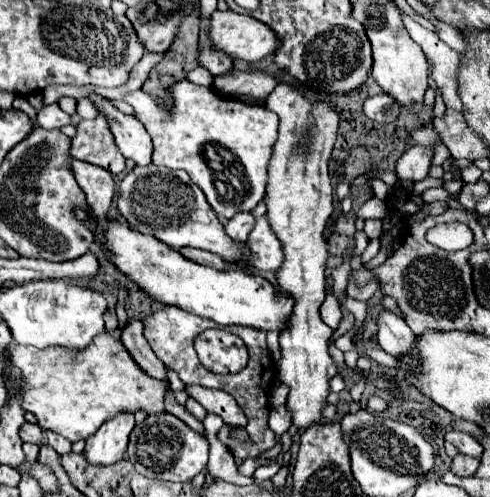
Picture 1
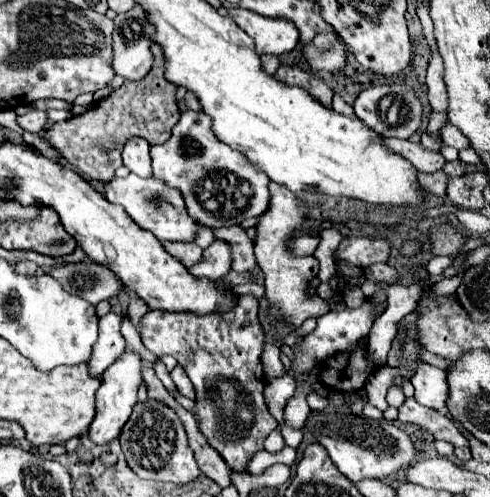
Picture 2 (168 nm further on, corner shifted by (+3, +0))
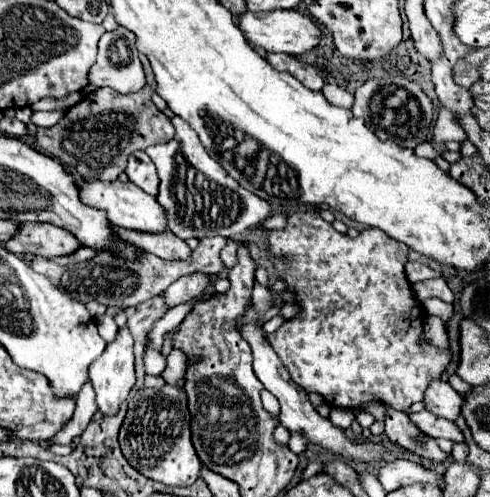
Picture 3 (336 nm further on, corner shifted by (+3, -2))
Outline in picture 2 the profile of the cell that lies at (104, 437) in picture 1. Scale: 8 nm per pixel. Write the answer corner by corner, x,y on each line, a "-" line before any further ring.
127,349
109,369
105,369
105,373
101,377
103,377
103,383
97,389
97,415
89,427
89,439
95,445
109,445
113,439
119,437
125,421
131,415
133,405
137,403
137,389
143,383
139,355
131,349

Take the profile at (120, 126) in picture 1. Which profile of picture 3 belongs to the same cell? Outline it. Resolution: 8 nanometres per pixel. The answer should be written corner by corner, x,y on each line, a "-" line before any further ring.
135,151
129,155
129,163
127,163
125,173
131,183
141,187
145,193
157,197
157,189
159,189
157,169
153,167
153,161
147,157
145,151

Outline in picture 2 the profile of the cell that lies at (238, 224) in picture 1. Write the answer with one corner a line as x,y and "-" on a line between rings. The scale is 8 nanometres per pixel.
215,239
205,251
203,251
203,259
193,265
189,271
195,277
207,277
211,281
217,281
221,277
225,277
231,271
231,245
227,241

